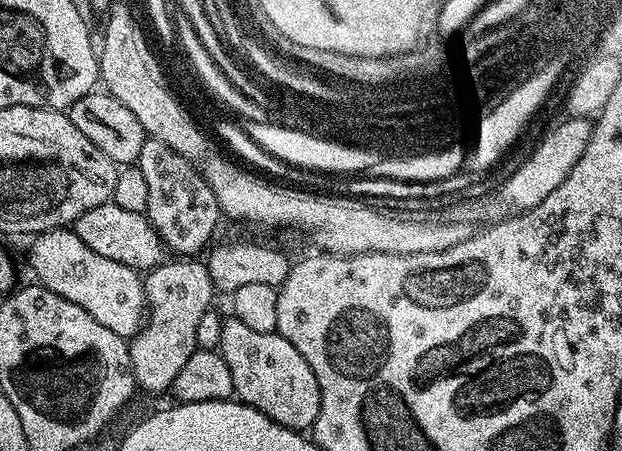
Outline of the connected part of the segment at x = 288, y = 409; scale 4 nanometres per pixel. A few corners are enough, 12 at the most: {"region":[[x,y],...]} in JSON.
{"region":[[222,319],[233,396],[312,429],[319,382],[275,332]]}

